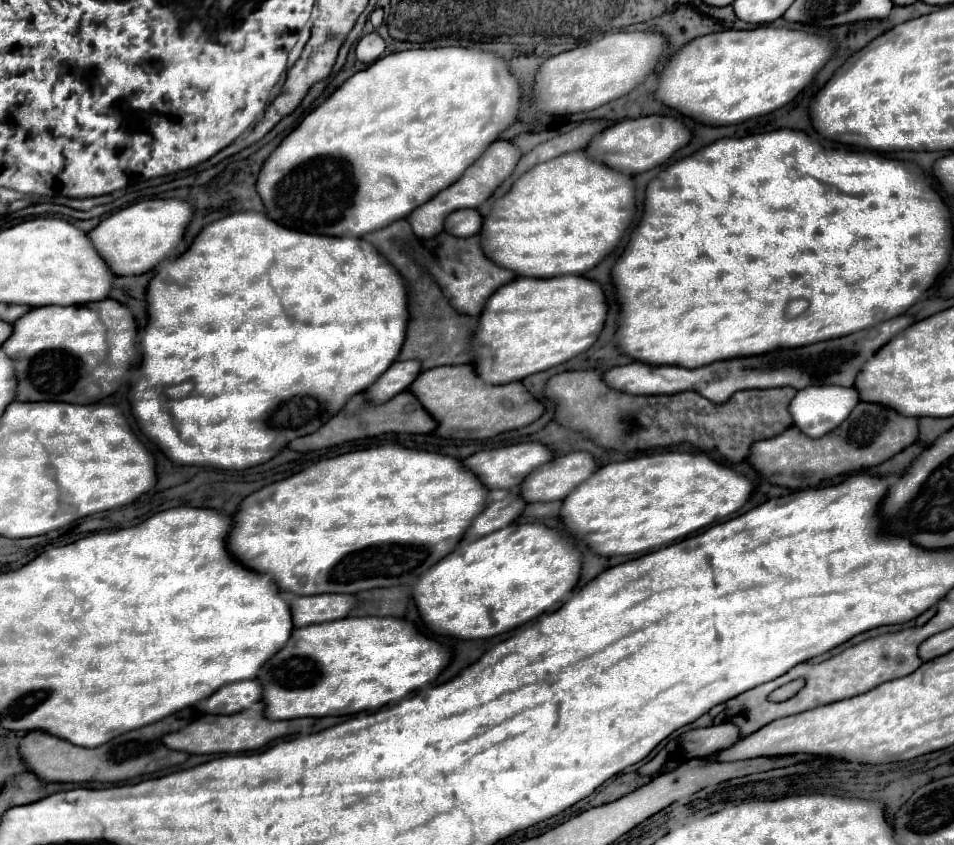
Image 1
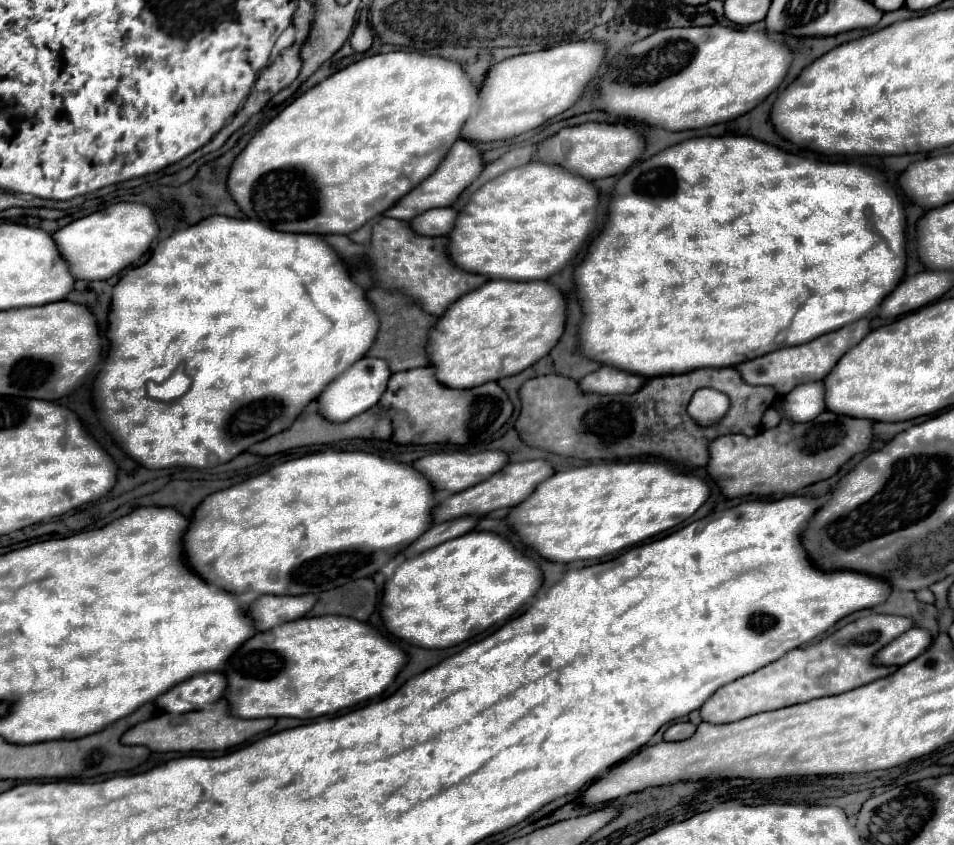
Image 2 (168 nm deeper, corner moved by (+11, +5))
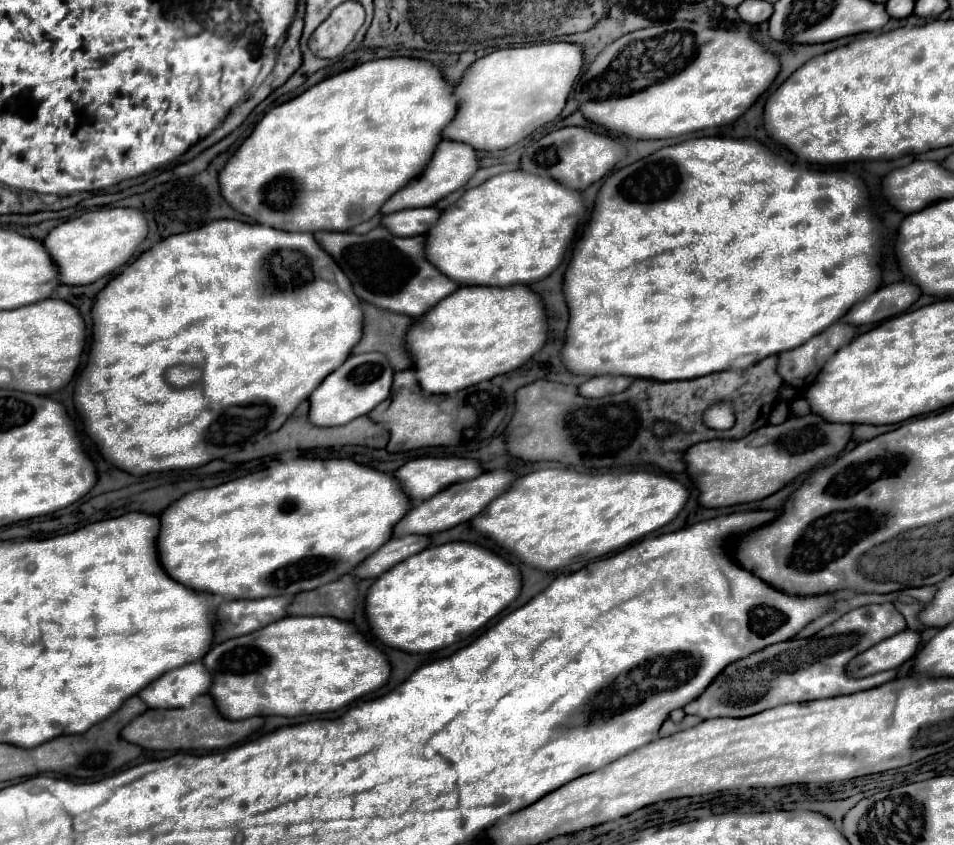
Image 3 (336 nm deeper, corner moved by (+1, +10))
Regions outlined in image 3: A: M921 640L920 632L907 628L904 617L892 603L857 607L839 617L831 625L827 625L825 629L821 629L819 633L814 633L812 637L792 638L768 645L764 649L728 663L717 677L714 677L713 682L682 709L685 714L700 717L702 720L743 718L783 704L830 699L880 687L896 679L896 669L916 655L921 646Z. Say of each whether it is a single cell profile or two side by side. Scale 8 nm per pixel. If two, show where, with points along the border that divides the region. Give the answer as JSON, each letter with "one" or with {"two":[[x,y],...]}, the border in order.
{"A":{"two":[[906,628],[859,652],[845,666],[845,671],[854,677],[895,669]]}}

